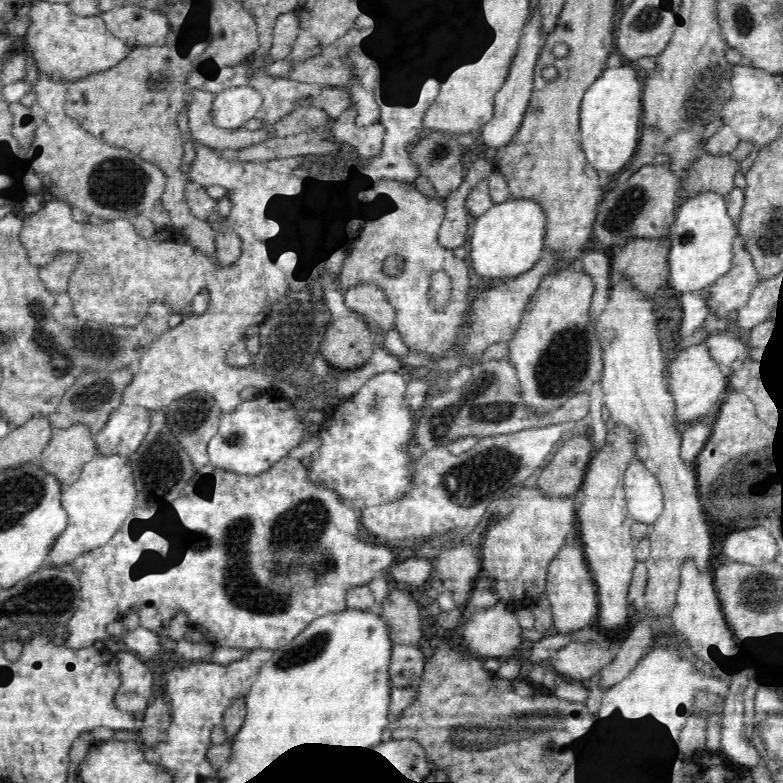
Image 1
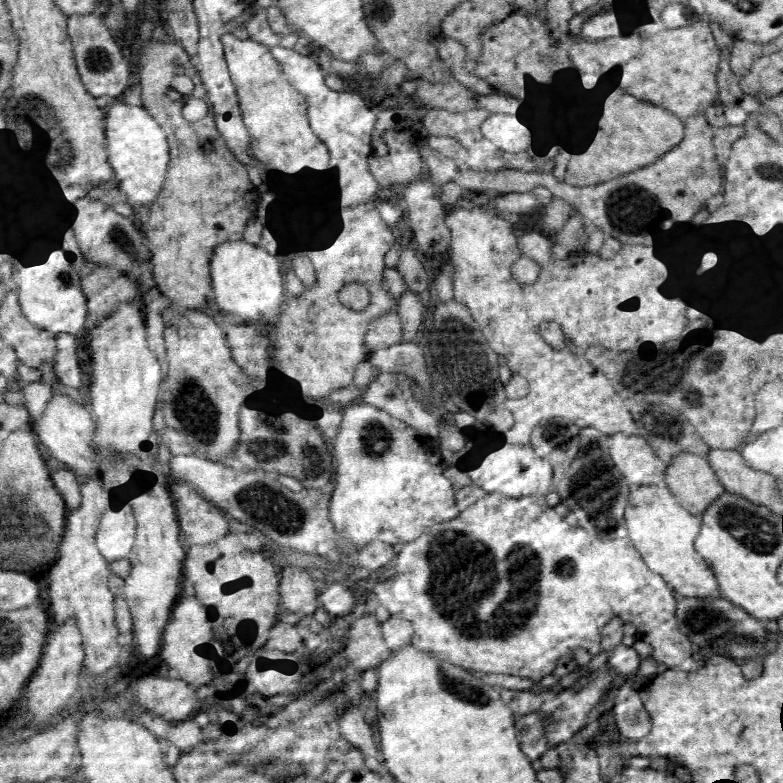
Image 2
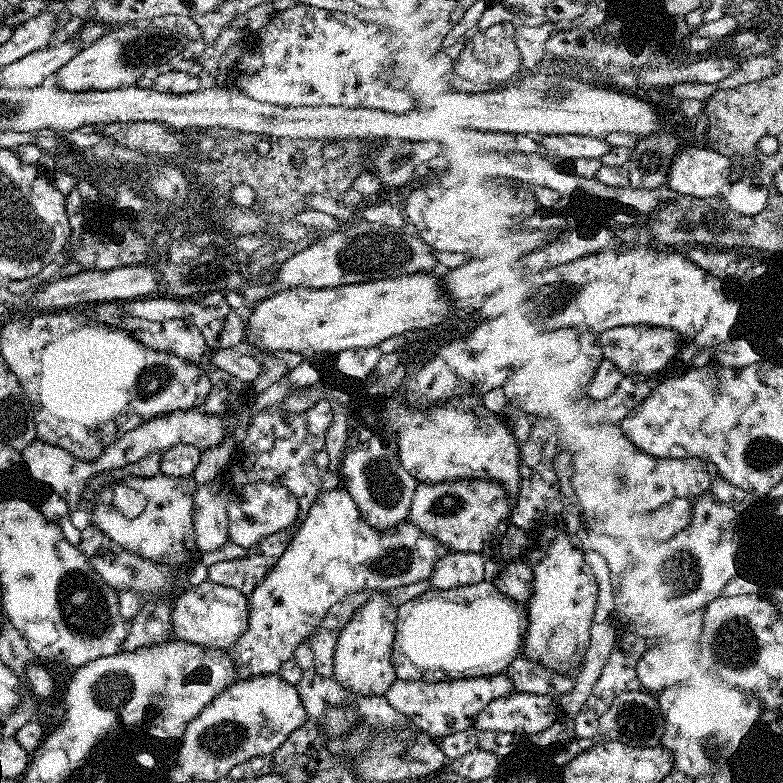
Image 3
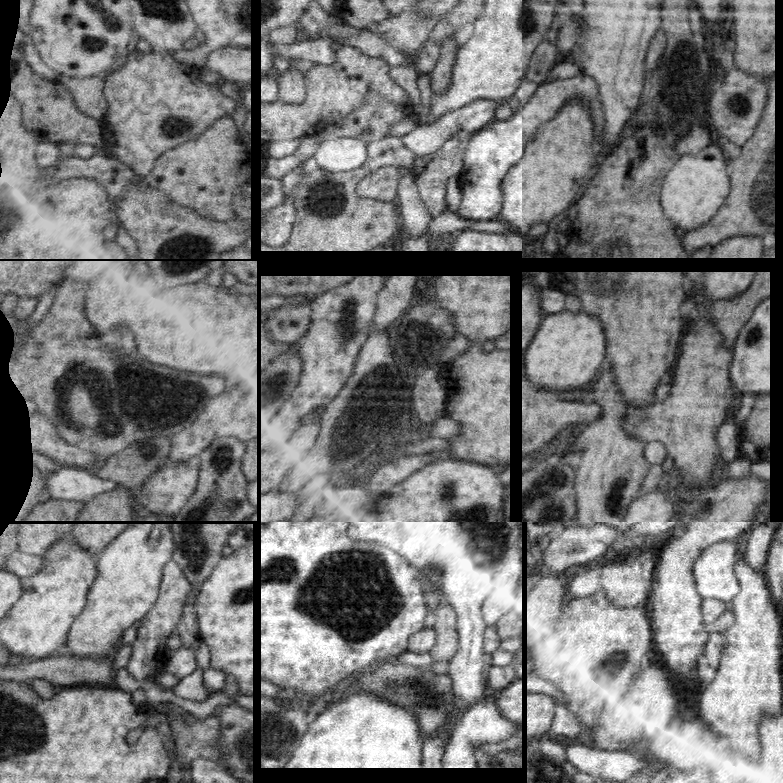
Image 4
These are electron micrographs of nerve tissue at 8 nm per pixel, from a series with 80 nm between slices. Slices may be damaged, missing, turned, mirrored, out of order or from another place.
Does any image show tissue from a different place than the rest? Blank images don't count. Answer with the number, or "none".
3

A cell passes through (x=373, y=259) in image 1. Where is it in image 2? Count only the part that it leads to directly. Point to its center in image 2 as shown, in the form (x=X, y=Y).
(x=320, y=343)

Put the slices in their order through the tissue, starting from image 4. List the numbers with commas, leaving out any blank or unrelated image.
4, 2, 1

